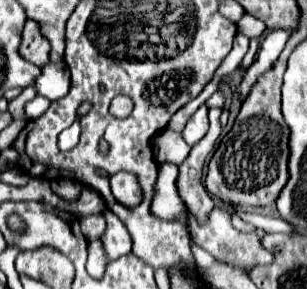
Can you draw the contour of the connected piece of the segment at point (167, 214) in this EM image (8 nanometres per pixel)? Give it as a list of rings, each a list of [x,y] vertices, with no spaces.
[[[163,162],[159,164],[159,174],[153,186],[151,212],[157,218],[163,218],[167,222],[187,222],[187,206],[179,198],[179,192],[175,186],[177,174],[179,174],[179,168],[175,164]]]

